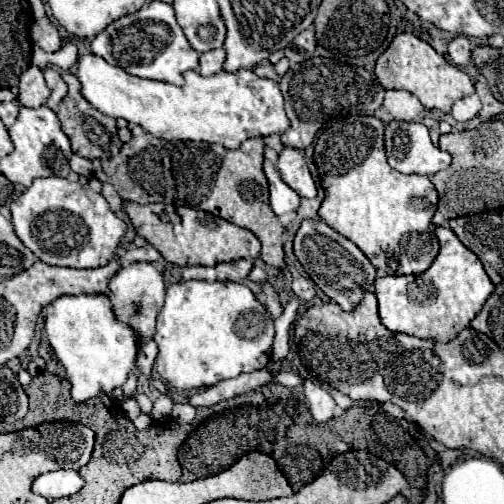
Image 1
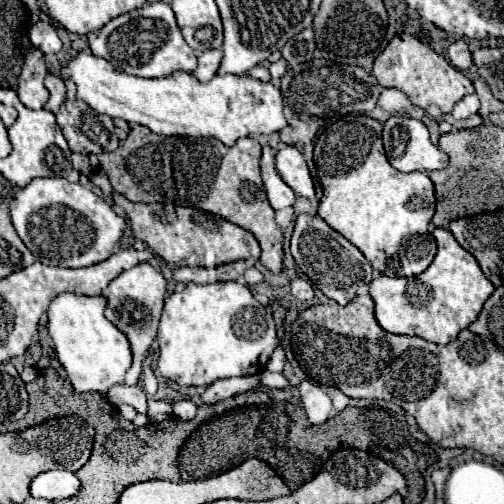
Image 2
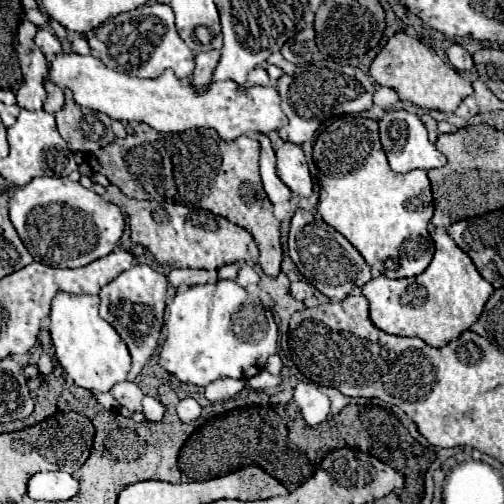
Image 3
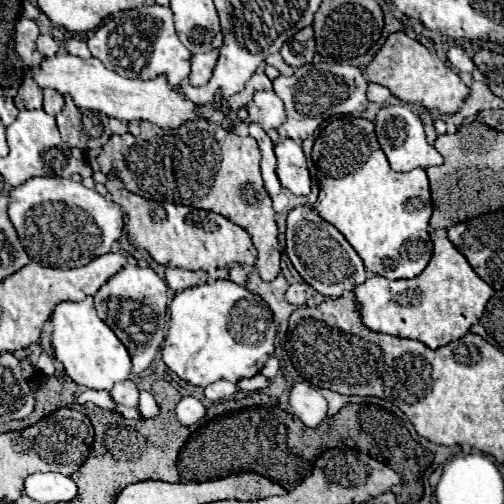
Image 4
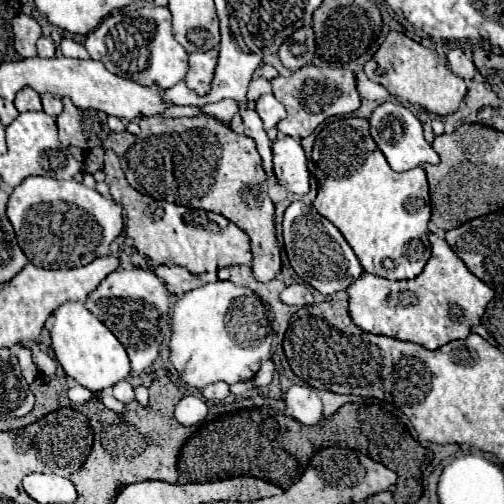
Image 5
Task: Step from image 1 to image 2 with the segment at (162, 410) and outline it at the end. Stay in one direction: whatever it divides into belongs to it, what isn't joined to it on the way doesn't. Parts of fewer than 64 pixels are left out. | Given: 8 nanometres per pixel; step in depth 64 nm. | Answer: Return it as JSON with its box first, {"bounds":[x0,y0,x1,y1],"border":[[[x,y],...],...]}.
{"bounds":[146,400,172,422],"border":[[[148,400],[148,412],[146,412],[146,416],[152,422],[162,422],[162,420],[172,416],[172,404],[160,402],[160,400]]]}

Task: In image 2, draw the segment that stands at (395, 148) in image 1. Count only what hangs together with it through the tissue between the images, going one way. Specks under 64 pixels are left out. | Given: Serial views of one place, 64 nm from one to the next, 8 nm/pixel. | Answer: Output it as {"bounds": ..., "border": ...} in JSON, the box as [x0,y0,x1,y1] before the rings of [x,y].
{"bounds":[382,116,448,172],"border":[[[390,116],[382,130],[382,142],[386,148],[388,162],[398,172],[432,172],[432,170],[444,170],[448,166],[448,154],[438,150],[428,136],[428,128],[416,120],[406,116]]]}

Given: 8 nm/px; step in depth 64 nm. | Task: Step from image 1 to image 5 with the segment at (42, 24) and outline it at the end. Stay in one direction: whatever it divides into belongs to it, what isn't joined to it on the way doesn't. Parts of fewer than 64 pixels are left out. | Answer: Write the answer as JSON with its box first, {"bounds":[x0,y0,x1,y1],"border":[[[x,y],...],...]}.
{"bounds":[36,36,56,58],"border":[[[40,36],[36,48],[38,48],[38,56],[40,58],[52,58],[52,56],[56,56],[56,44],[52,42],[52,38]]]}

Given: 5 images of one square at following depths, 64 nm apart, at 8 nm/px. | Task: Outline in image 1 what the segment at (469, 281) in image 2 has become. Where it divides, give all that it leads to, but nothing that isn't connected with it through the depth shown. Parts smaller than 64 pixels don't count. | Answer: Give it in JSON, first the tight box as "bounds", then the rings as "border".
{"bounds":[374,226,494,342],"border":[[[438,226],[440,252],[432,266],[420,276],[382,276],[374,282],[378,296],[378,312],[382,324],[392,332],[404,332],[418,338],[448,342],[458,336],[480,312],[488,296],[494,292],[480,258],[470,252],[448,226]]]}

